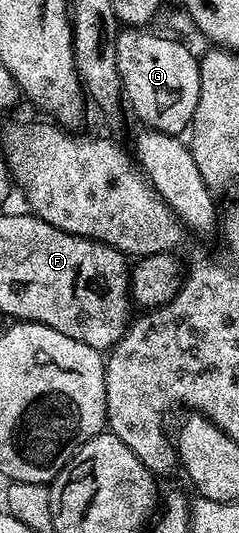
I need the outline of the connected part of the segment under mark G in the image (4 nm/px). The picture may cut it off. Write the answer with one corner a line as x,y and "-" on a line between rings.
124,28
117,36
117,66
127,105
149,130
183,135
191,127
200,95
200,64
175,37
159,38
148,28

